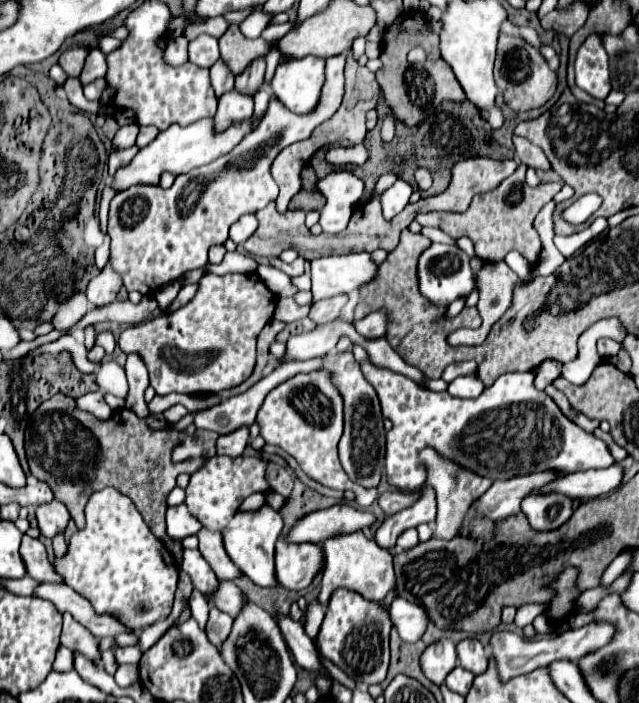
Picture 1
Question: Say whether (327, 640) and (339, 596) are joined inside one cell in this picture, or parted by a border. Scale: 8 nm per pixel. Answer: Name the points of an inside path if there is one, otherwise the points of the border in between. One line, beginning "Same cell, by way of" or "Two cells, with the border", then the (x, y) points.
Same cell, by way of (333, 618)

